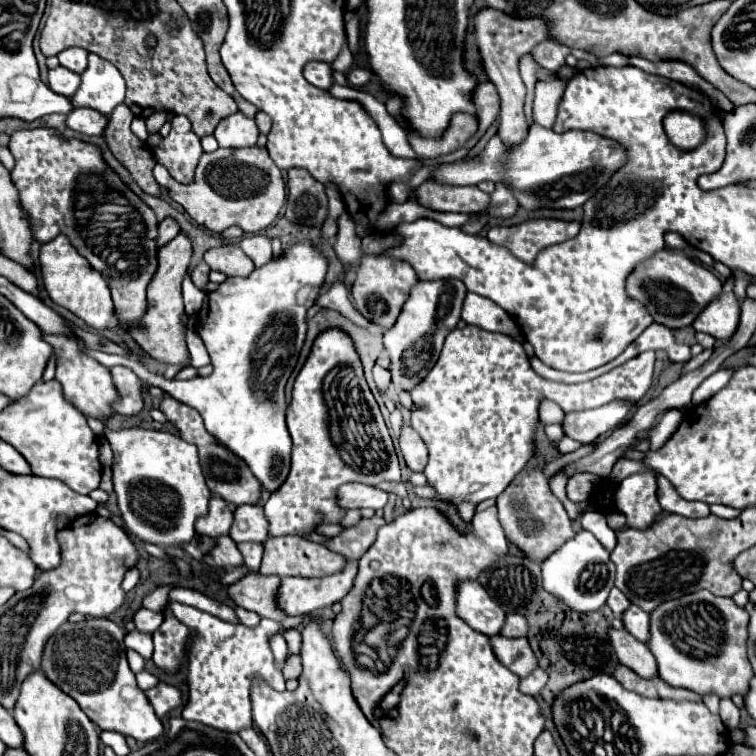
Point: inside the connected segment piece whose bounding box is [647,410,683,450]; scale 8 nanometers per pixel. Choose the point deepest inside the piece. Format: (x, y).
(663, 430)

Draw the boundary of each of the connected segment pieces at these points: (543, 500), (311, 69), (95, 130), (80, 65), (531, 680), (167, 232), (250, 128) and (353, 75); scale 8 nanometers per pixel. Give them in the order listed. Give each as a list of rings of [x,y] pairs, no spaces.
[[[541,470],[517,474],[517,478],[503,490],[503,494],[497,496],[497,509],[507,540],[517,546],[523,558],[529,562],[541,564],[547,556],[551,556],[569,538],[575,536],[563,504],[551,494],[547,478],[541,474]]]
[[[309,62],[303,68],[303,74],[317,88],[329,90],[333,86],[333,68],[327,62]]]
[[[75,108],[67,116],[67,126],[87,136],[101,136],[107,122],[109,122],[107,116],[97,114],[97,110],[91,110],[91,108]]]
[[[77,48],[63,50],[57,58],[59,58],[61,66],[65,66],[65,68],[69,68],[73,72],[81,74],[87,68],[87,50],[77,50]]]
[[[537,668],[537,670],[533,670],[527,678],[523,678],[523,680],[521,680],[519,690],[521,690],[521,692],[525,692],[525,694],[535,696],[535,694],[539,694],[539,692],[541,692],[541,688],[543,688],[547,682],[549,682],[549,674],[545,674],[545,670]]]
[[[165,218],[159,222],[159,236],[157,236],[157,244],[163,246],[169,240],[173,240],[179,234],[179,226],[177,222],[173,222],[173,218]]]
[[[241,112],[231,114],[215,128],[215,138],[219,148],[251,148],[255,146],[259,130],[253,118],[243,116]]]
[[[353,68],[353,70],[349,70],[345,76],[347,76],[347,80],[349,80],[353,86],[363,86],[365,82],[369,82],[371,72],[365,70],[365,68]]]

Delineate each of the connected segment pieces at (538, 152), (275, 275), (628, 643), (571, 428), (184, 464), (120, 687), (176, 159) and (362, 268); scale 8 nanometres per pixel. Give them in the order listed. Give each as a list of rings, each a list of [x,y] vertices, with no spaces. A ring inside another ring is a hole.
[[[541,124],[529,126],[529,136],[515,148],[505,148],[499,136],[493,136],[475,160],[459,160],[443,164],[433,178],[443,184],[479,184],[483,180],[507,182],[519,204],[527,210],[535,208],[577,208],[583,206],[613,174],[625,164],[627,150],[595,132],[563,132],[557,134]]]
[[[309,240],[291,246],[279,260],[267,262],[265,266],[253,270],[245,278],[227,278],[217,290],[205,294],[201,312],[197,314],[197,334],[201,336],[213,364],[213,374],[207,378],[193,380],[165,380],[161,378],[161,388],[169,392],[175,400],[195,408],[205,420],[205,428],[213,434],[225,448],[243,458],[253,474],[261,480],[263,488],[277,490],[289,474],[291,458],[291,438],[285,426],[285,384],[289,374],[297,364],[297,348],[301,352],[307,324],[305,312],[313,306],[319,296],[321,284],[327,272],[327,258],[313,248]]]
[[[707,590],[663,602],[657,610],[653,610],[649,648],[643,642],[637,642],[637,638],[633,638],[627,630],[609,630],[609,640],[619,662],[637,672],[641,678],[661,676],[671,686],[693,690],[699,696],[717,694],[719,698],[731,698],[735,694],[745,696],[749,692],[749,682],[755,674],[747,660],[747,638],[747,610],[737,606],[731,598],[719,598]]]
[[[609,402],[609,406],[601,406],[597,410],[565,414],[563,430],[573,440],[593,442],[617,428],[633,406],[633,402]]]
[[[105,426],[105,438],[113,448],[113,486],[119,500],[119,512],[123,516],[125,528],[141,542],[157,544],[163,548],[181,548],[195,536],[195,522],[209,510],[211,490],[205,486],[201,472],[201,462],[197,446],[181,440],[179,436],[163,430],[149,428],[129,428],[129,430],[109,430]]]
[[[87,618],[79,624],[65,622],[57,634],[53,634],[47,640],[41,670],[47,674],[51,682],[55,682],[65,694],[75,698],[75,702],[83,708],[83,712],[101,728],[101,730],[113,730],[123,736],[133,736],[137,742],[151,742],[159,738],[165,728],[163,722],[157,718],[149,698],[145,692],[137,686],[135,674],[129,670],[127,658],[125,658],[125,644],[123,644],[125,632],[121,626],[111,622],[109,618]]]
[[[173,116],[169,136],[163,138],[161,146],[153,148],[153,158],[181,184],[193,182],[193,170],[197,168],[201,154],[201,140],[193,134],[191,122],[185,116]]]
[[[363,256],[361,264],[355,272],[355,280],[351,286],[351,296],[355,302],[355,308],[371,322],[379,326],[393,326],[401,306],[405,304],[411,288],[417,284],[417,274],[411,268],[411,264],[387,256]]]

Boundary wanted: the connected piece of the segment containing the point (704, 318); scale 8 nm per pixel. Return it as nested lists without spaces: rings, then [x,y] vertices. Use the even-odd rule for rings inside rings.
[[[734,278],[725,280],[723,294],[717,300],[713,300],[693,322],[693,328],[697,332],[705,332],[717,340],[729,342],[729,338],[737,332],[739,326],[739,302],[731,294],[733,288]]]

